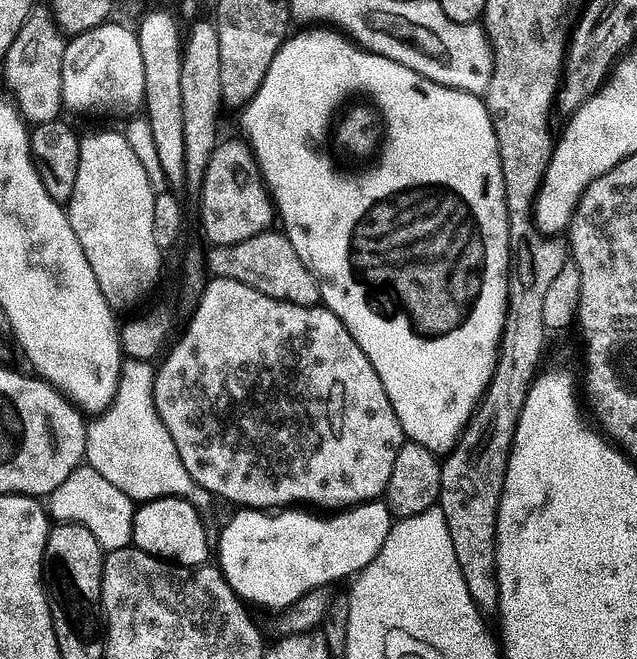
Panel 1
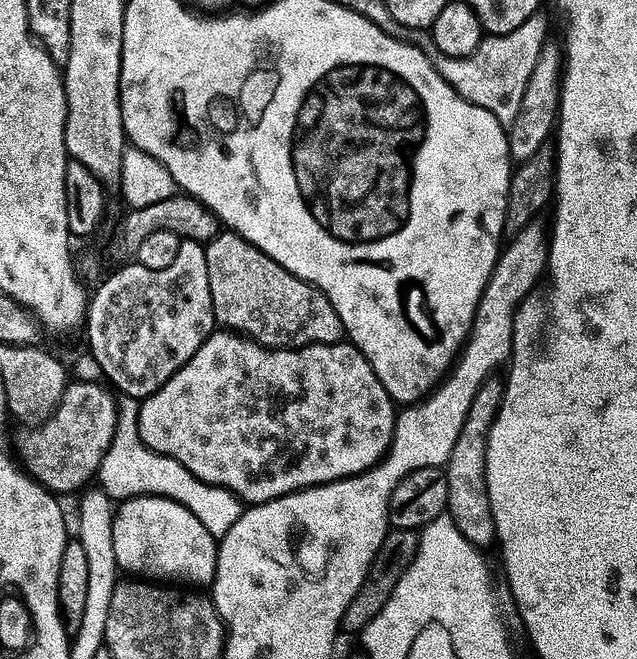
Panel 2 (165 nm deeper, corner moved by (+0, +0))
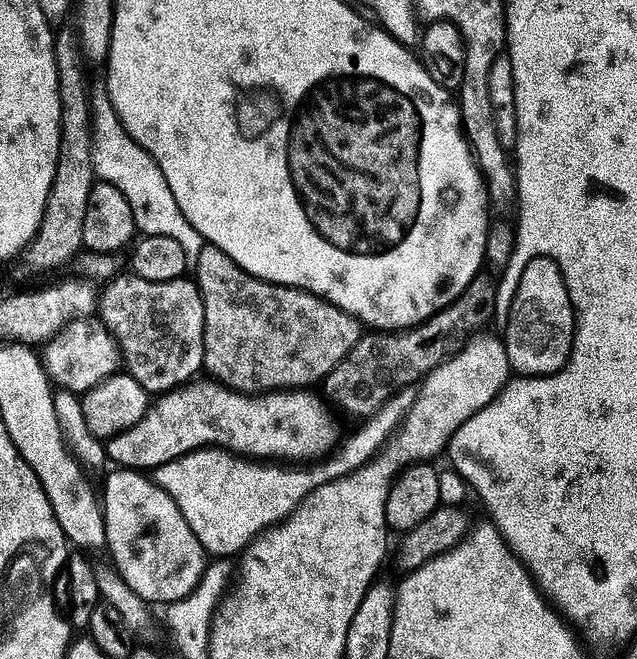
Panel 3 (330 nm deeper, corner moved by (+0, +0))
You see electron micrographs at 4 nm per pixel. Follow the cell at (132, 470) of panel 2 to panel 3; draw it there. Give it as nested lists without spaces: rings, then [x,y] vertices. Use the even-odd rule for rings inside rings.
[[[415,391],[397,392],[386,402],[386,406],[382,406],[382,410],[378,410],[376,416],[365,423],[368,424],[365,428],[358,429],[349,440],[347,437],[343,441],[335,455],[308,467],[257,462],[211,447],[191,452],[155,469],[154,479],[161,490],[170,494],[178,510],[182,510],[182,518],[186,518],[190,530],[194,530],[209,557],[236,558],[253,540],[295,514],[307,496],[366,467],[393,435],[401,431],[403,424],[400,423],[408,420],[415,401]]]

